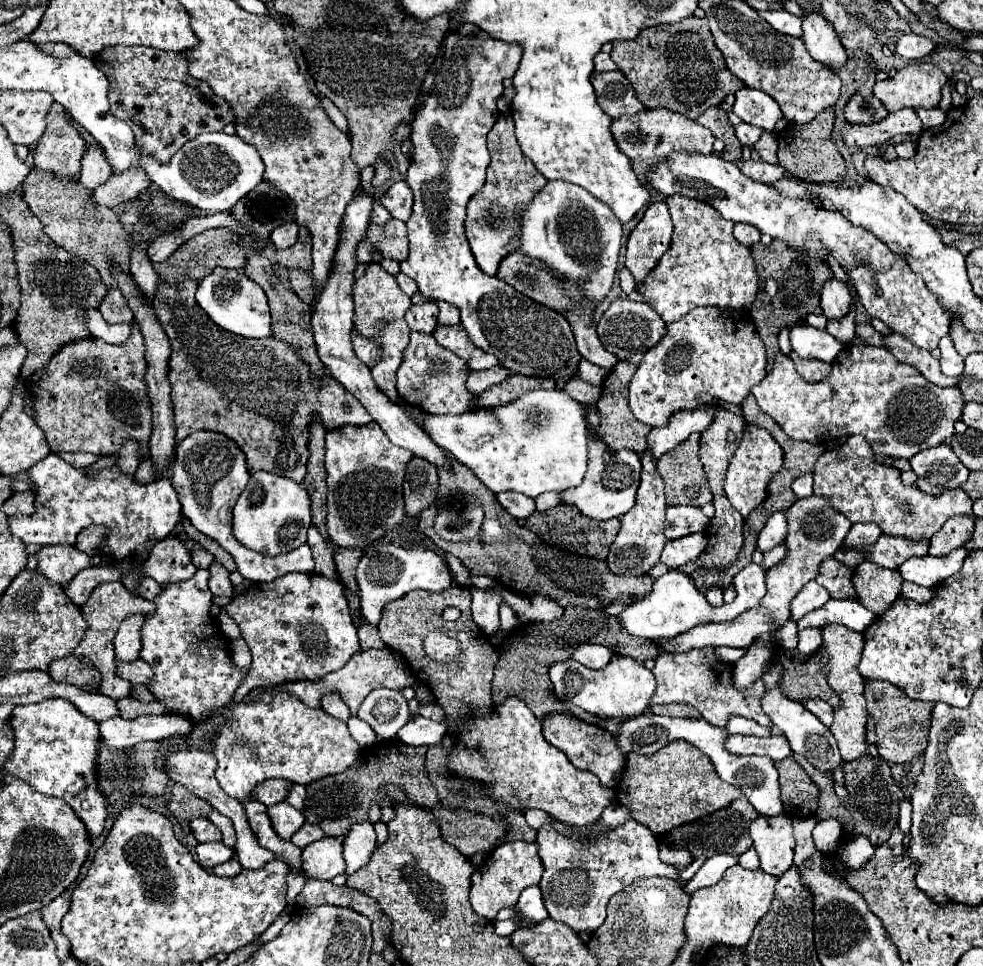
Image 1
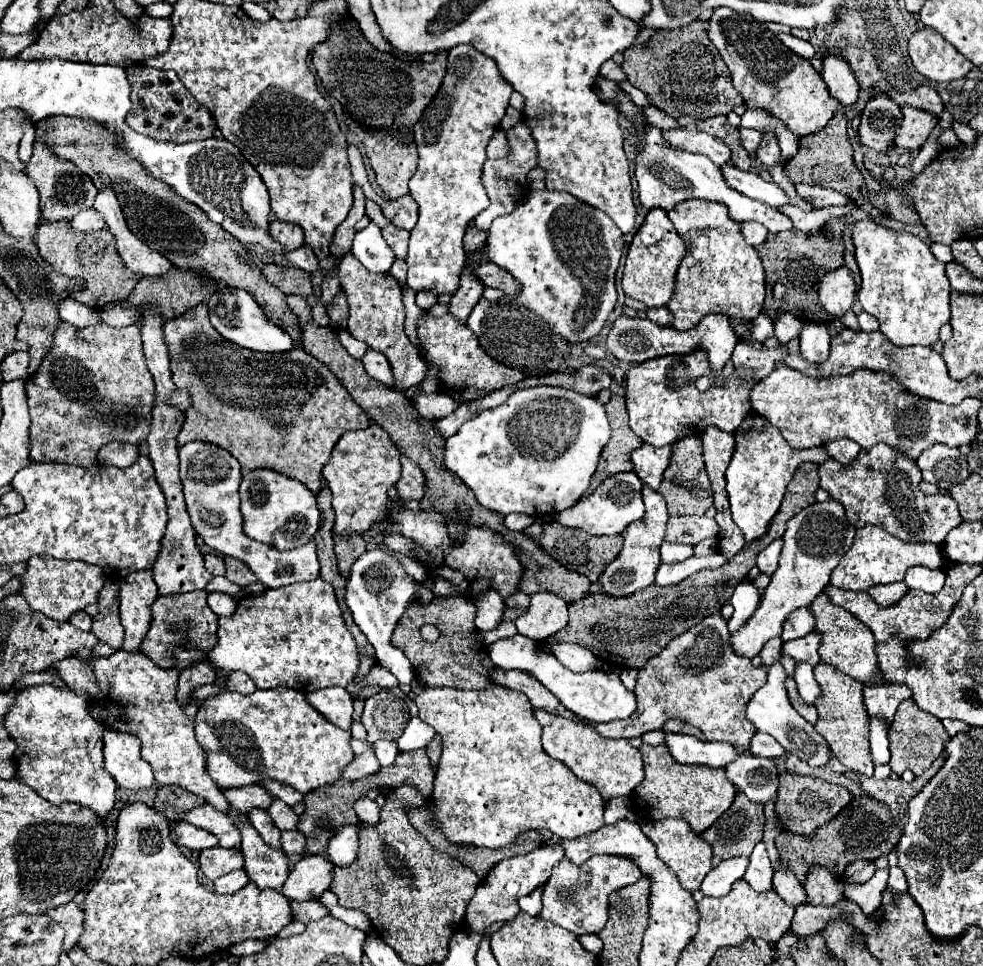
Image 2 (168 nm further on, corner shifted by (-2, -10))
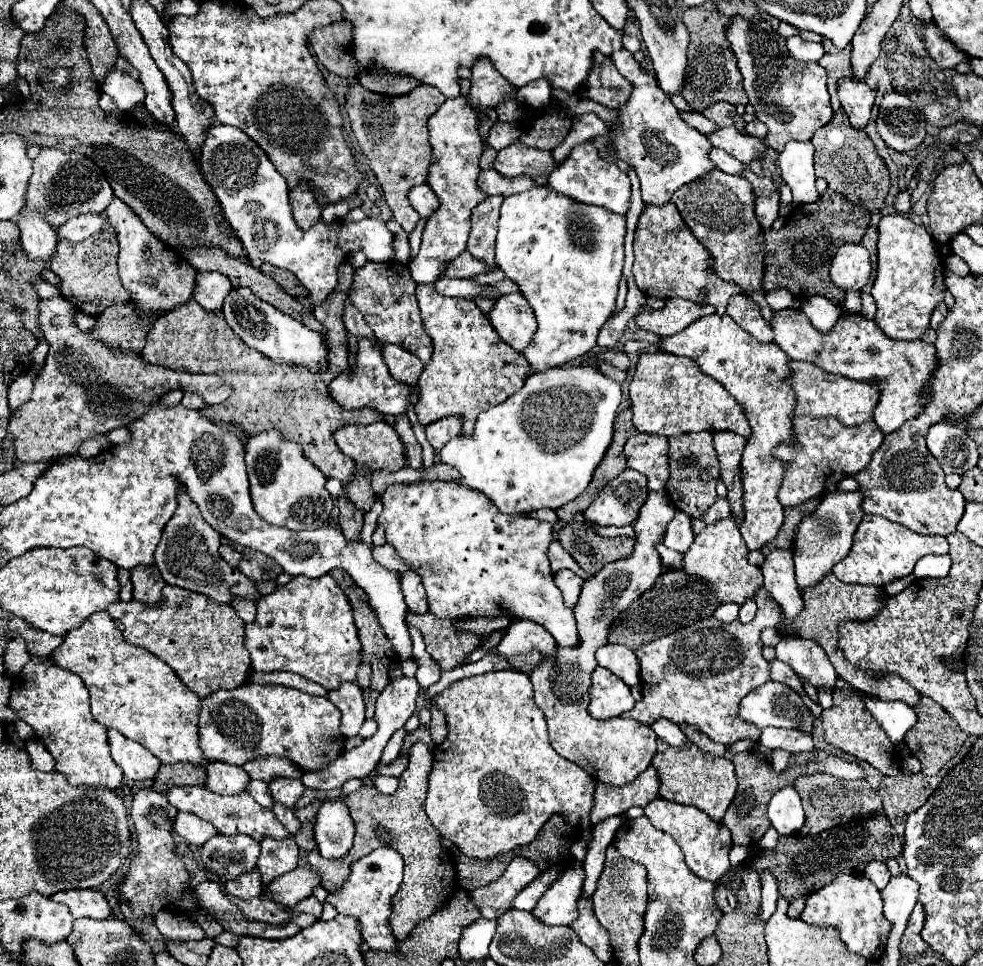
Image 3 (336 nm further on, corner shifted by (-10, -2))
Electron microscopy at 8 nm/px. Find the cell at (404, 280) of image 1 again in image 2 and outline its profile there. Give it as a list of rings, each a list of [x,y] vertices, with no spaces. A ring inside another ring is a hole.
[[[419,291],[417,293],[417,305],[421,307],[421,309],[429,309],[429,307],[433,307],[435,303],[439,303],[439,295],[435,295],[435,293],[431,293],[431,291]]]

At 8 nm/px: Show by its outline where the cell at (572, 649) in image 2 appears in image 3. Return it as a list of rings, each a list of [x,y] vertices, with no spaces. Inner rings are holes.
[[[425,481],[419,485],[391,485],[383,495],[383,513],[379,523],[385,527],[387,543],[391,543],[399,557],[421,575],[429,611],[441,619],[469,617],[495,617],[511,615],[529,619],[543,625],[557,641],[559,647],[577,647],[581,643],[573,611],[563,605],[561,591],[553,583],[549,569],[547,547],[553,541],[553,525],[523,515],[501,513],[491,499],[453,481]]]

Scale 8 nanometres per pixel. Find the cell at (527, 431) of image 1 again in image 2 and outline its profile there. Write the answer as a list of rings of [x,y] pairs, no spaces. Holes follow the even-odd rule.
[[[547,385],[515,389],[503,405],[481,411],[447,439],[445,467],[491,511],[555,515],[573,507],[589,489],[609,433],[605,405],[597,397]]]

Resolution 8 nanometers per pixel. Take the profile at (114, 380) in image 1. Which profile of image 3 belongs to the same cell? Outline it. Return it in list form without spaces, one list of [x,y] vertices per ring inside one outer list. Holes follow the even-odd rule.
[[[65,297],[43,299],[39,305],[39,323],[49,343],[45,367],[35,379],[31,401],[15,411],[9,423],[9,435],[21,463],[49,461],[57,455],[77,455],[83,441],[107,435],[117,427],[129,427],[143,417],[153,401],[169,391],[197,393],[207,405],[223,403],[231,387],[217,375],[193,375],[171,371],[147,363],[141,353],[127,353],[107,347],[91,331],[81,331],[75,323],[77,309]]]

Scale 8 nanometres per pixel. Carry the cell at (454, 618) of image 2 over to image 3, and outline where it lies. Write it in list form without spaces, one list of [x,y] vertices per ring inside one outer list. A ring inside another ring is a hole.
[[[409,611],[409,615],[407,615],[407,623],[411,627],[415,627],[415,629],[421,631],[421,635],[425,639],[425,645],[427,645],[427,653],[439,663],[439,667],[443,671],[451,671],[451,669],[463,665],[465,663],[465,657],[471,655],[483,643],[483,637],[481,635],[471,633],[471,631],[463,631],[463,629],[457,629],[457,621],[459,619],[439,619],[435,615],[431,615],[431,613],[419,615],[419,613]]]

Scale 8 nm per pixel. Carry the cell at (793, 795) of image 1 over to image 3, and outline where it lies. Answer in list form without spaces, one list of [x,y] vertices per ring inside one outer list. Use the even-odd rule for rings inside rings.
[[[813,773],[813,775],[801,775],[793,783],[793,787],[803,801],[803,809],[805,809],[805,817],[807,817],[801,835],[815,835],[825,829],[831,829],[835,825],[843,825],[853,817],[865,817],[865,815],[883,811],[879,793],[873,791],[865,779],[841,781],[841,779],[831,777],[827,773]]]

